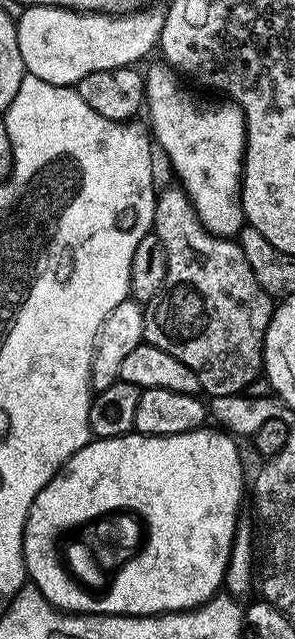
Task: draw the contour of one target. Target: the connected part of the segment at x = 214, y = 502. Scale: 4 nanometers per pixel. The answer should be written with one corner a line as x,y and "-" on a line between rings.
201,427
178,435
145,437
135,431
121,437
101,437
89,440
64,466
38,491
28,512
24,528
24,567
31,584
42,591
54,608
66,613
113,613
119,617
156,617
159,613
186,613
205,605
221,592
224,572
232,554
236,526
240,513
240,500
246,497
244,465
240,462
240,449
235,436
219,428

